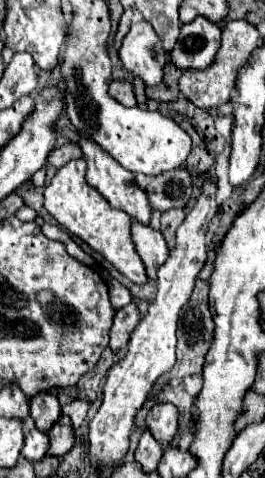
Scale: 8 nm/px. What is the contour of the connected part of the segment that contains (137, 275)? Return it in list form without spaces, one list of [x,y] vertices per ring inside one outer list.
[[[82,158],[62,166],[48,184],[48,188],[44,190],[44,208],[62,228],[76,234],[92,250],[102,254],[104,260],[108,260],[130,282],[146,284],[148,276],[144,264],[140,262],[140,256],[136,254],[136,248],[132,246],[132,238],[130,238],[130,224],[132,224],[130,216],[118,208],[112,208],[98,190],[86,184],[84,174],[86,174],[86,162]]]

